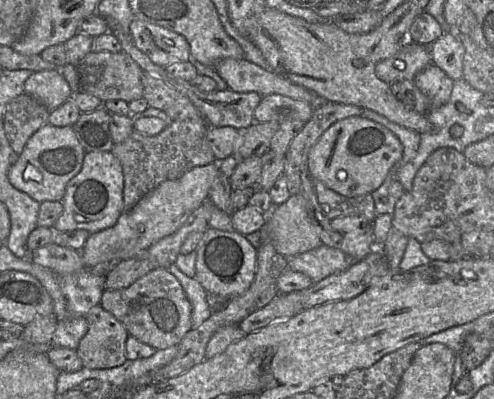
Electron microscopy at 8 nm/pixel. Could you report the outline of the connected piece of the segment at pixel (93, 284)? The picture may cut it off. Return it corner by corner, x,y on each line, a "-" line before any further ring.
50,243
29,252
28,258
58,275
69,317
85,317
92,307
100,304
106,289
106,275
95,274
92,272
92,267
85,267
79,251

